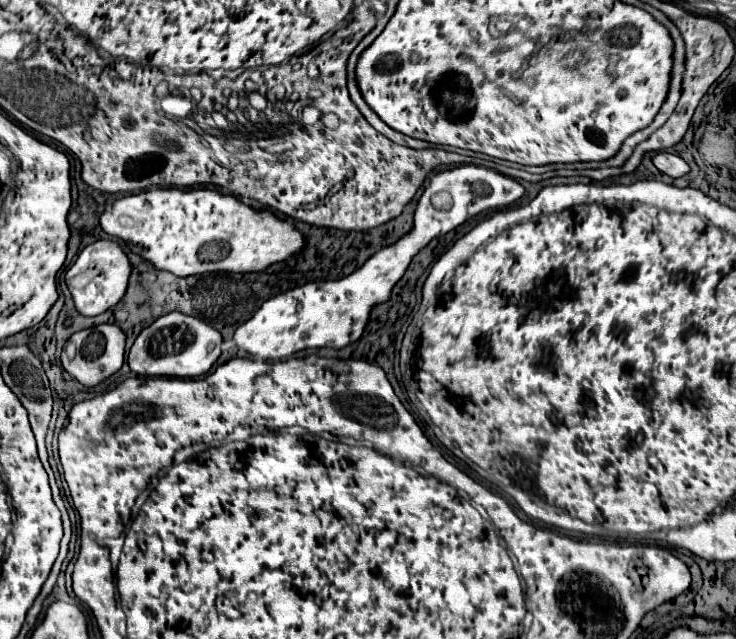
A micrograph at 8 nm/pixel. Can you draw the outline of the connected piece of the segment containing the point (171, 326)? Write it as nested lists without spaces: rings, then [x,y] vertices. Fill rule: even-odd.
[[[170,312],[160,316],[154,324],[144,328],[136,338],[128,364],[140,376],[172,376],[172,378],[198,378],[210,372],[222,354],[222,334],[196,316]]]

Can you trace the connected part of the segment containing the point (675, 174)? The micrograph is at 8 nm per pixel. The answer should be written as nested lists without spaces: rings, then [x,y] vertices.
[[[668,152],[654,154],[652,162],[654,162],[654,166],[656,166],[662,174],[668,174],[668,176],[672,176],[672,178],[680,178],[680,176],[684,176],[684,174],[690,172],[688,164],[686,164],[680,156],[676,156],[676,154],[668,154]]]

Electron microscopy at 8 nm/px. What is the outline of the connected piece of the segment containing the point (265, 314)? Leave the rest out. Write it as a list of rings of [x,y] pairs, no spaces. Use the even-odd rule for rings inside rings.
[[[458,166],[434,174],[424,188],[416,212],[412,230],[398,242],[372,254],[362,268],[342,280],[308,282],[278,296],[272,296],[262,308],[234,332],[238,348],[246,350],[256,360],[290,358],[296,352],[310,348],[344,348],[356,342],[370,318],[372,306],[390,298],[390,290],[404,276],[412,258],[436,236],[448,234],[468,218],[488,208],[504,208],[516,202],[524,194],[524,188],[510,176],[494,172],[484,166]],[[436,200],[448,200],[448,204],[436,206]]]

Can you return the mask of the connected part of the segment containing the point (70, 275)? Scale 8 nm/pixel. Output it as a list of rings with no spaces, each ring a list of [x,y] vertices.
[[[98,240],[86,246],[74,266],[66,272],[66,284],[74,298],[76,310],[84,316],[98,316],[110,308],[114,308],[126,294],[128,278],[132,272],[132,262],[124,250],[124,246],[116,240]]]

